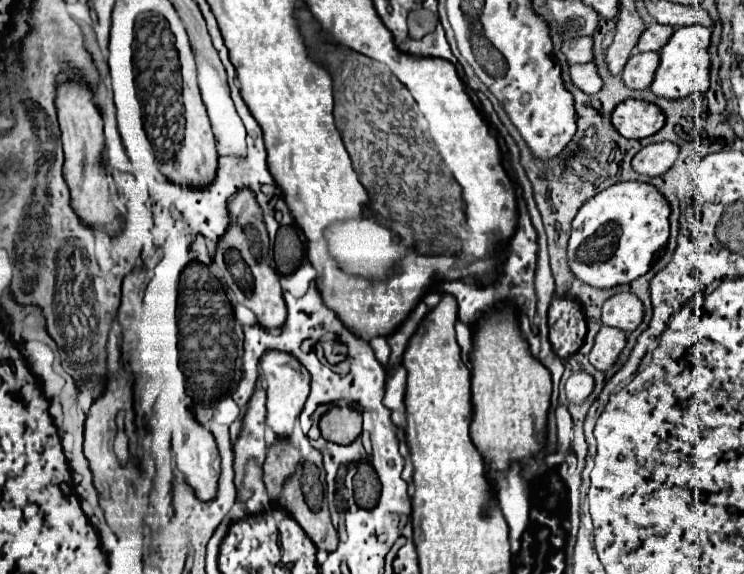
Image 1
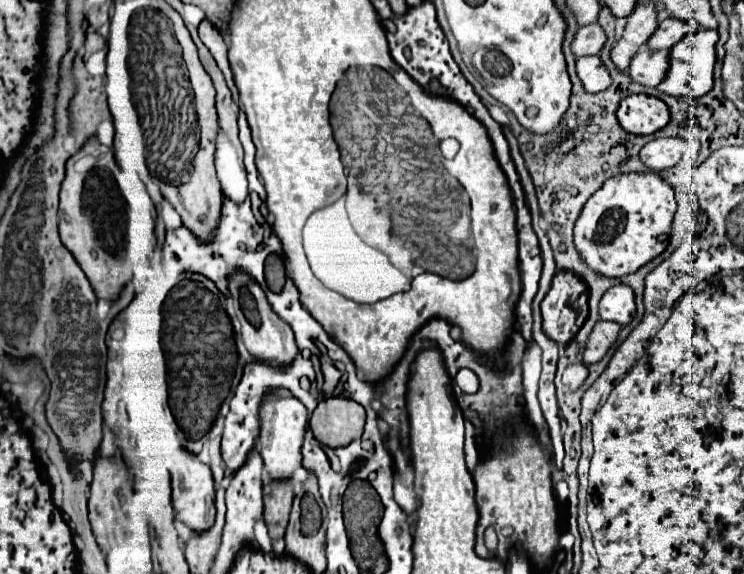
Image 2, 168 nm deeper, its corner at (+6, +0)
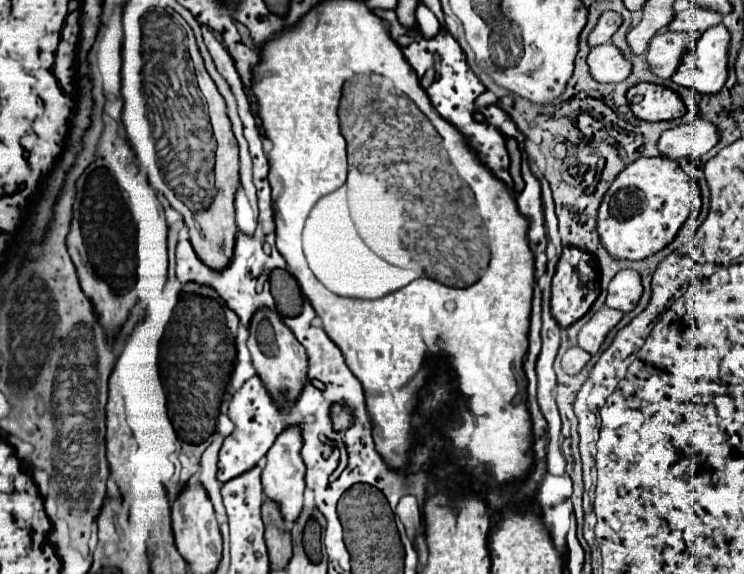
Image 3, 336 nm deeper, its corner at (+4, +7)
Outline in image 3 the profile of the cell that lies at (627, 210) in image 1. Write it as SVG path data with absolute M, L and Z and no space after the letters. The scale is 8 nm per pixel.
M652 157L652 159L638 159L630 163L610 185L606 191L602 205L598 209L598 235L602 241L602 247L616 259L630 259L630 261L640 261L646 259L660 249L664 249L678 233L682 223L690 217L694 211L694 205L700 207L700 191L696 183L680 169L680 165L672 159L666 157Z

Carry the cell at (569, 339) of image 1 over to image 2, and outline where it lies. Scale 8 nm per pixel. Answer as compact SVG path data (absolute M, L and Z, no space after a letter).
M558 270L550 292L542 300L542 328L548 338L568 344L588 318L588 286L572 274Z

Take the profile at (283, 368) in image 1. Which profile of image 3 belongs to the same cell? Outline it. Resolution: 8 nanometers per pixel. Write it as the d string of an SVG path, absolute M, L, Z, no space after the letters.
M298 425L286 427L286 431L282 431L276 437L274 445L266 453L266 467L262 471L264 493L280 505L280 511L286 521L294 521L302 511L302 495L304 495L304 487L306 487L306 483L304 483L306 465L302 461L300 449L302 449L302 433L300 433Z

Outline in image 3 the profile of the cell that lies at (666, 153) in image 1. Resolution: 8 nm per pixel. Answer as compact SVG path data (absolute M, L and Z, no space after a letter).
M696 119L696 123L678 125L668 129L658 139L660 155L680 161L682 157L698 159L708 153L718 143L718 131L712 123L704 119Z

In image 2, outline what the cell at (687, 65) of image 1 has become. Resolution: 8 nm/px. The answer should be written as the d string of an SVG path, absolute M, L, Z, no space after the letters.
M698 28L696 32L684 36L684 40L678 42L670 50L670 70L666 78L658 84L658 90L672 94L672 96L690 96L690 98L700 98L708 94L714 84L714 64L716 64L714 46L716 42L718 42L718 32L706 30L706 28Z

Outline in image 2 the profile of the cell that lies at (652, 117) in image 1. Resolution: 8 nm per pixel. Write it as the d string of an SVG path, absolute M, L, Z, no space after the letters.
M632 94L620 102L618 120L630 134L654 134L668 124L670 110L660 98Z

